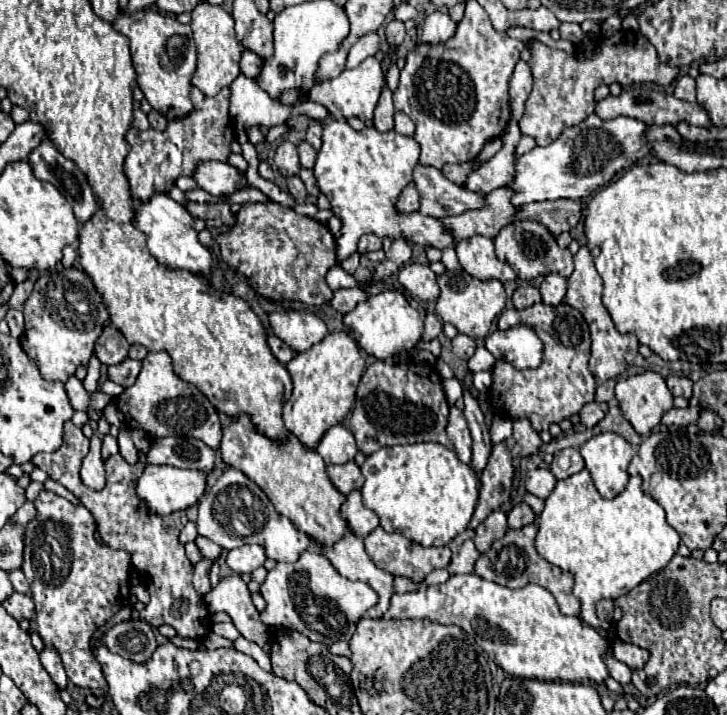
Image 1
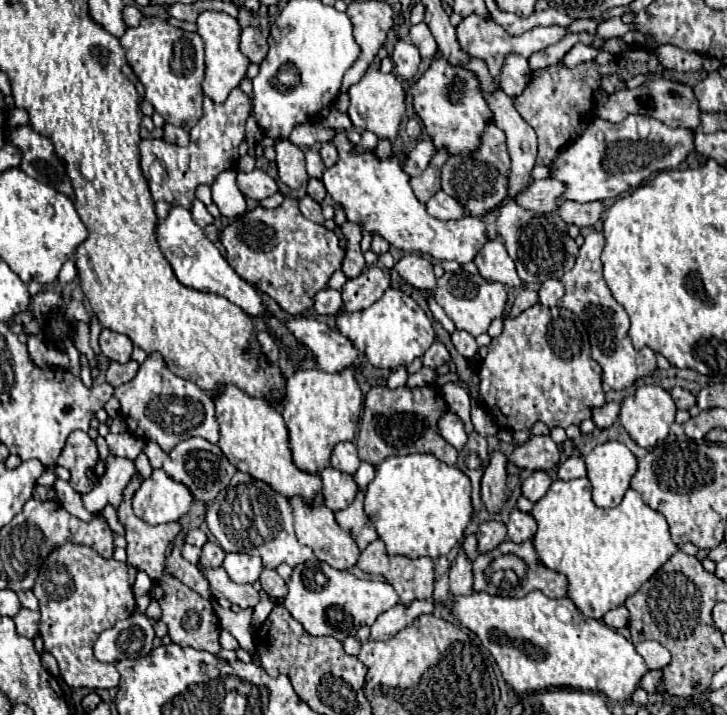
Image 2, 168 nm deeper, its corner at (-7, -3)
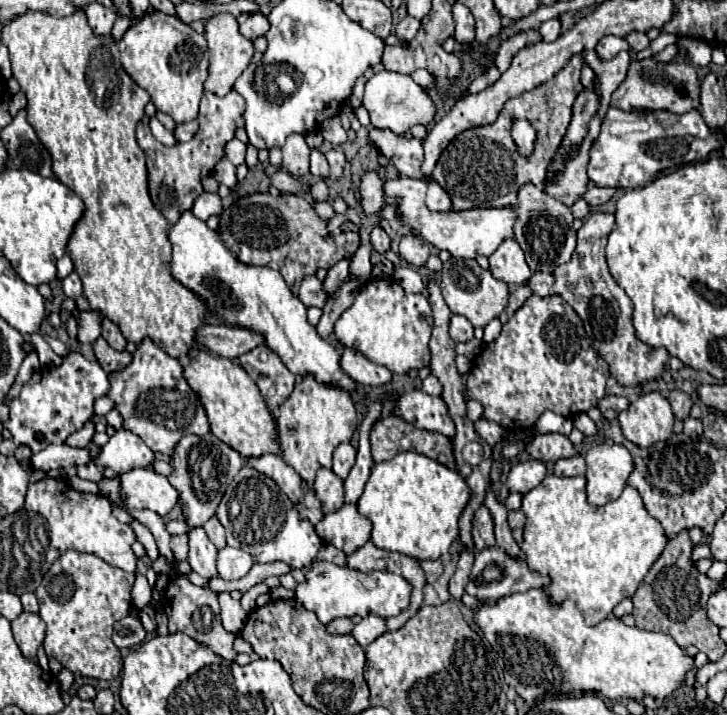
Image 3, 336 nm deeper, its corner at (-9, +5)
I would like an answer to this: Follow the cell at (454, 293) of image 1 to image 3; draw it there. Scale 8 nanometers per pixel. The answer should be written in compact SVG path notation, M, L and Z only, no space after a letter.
M476 259L446 261L440 275L440 287L450 311L464 315L474 327L486 327L492 319L496 319L504 311L508 303L508 285L496 279L490 271L482 269L476 263Z

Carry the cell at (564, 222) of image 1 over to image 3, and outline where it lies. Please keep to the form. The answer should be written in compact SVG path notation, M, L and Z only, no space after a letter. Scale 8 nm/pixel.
M590 185L588 191L584 193L584 199L590 203L590 207L598 207L598 205L604 205L614 193L616 193L616 189L612 189L612 187L594 187L594 185Z

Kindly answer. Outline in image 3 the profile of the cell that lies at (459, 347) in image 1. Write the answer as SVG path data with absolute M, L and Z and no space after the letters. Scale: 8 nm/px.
M452 315L452 321L450 321L450 337L460 343L460 341L470 341L474 335L472 335L474 327L470 325L470 321L462 315Z

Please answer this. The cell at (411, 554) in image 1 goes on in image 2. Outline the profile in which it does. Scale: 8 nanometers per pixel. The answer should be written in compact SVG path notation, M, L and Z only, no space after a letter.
M372 541L360 555L360 569L366 573L380 573L388 579L388 583L396 589L401 603L410 603L412 599L430 599L434 591L434 559L420 557L408 559L404 555L388 555L384 541Z

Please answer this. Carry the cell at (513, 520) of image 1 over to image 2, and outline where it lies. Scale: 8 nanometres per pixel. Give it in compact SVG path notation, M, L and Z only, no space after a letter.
M514 509L508 521L508 539L514 543L524 543L526 539L532 539L534 533L536 533L534 517L530 513L522 513Z

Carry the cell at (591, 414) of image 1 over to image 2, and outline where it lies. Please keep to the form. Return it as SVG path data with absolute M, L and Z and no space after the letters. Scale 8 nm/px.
M606 403L592 411L592 419L594 419L596 427L606 429L618 419L618 413L620 413L620 403Z

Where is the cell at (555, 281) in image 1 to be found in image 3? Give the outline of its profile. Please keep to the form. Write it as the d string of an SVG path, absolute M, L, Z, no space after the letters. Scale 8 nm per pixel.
M536 271L536 273L528 279L528 287L530 287L532 293L538 295L538 297L548 297L552 285L554 285L552 273L540 273L540 271Z

